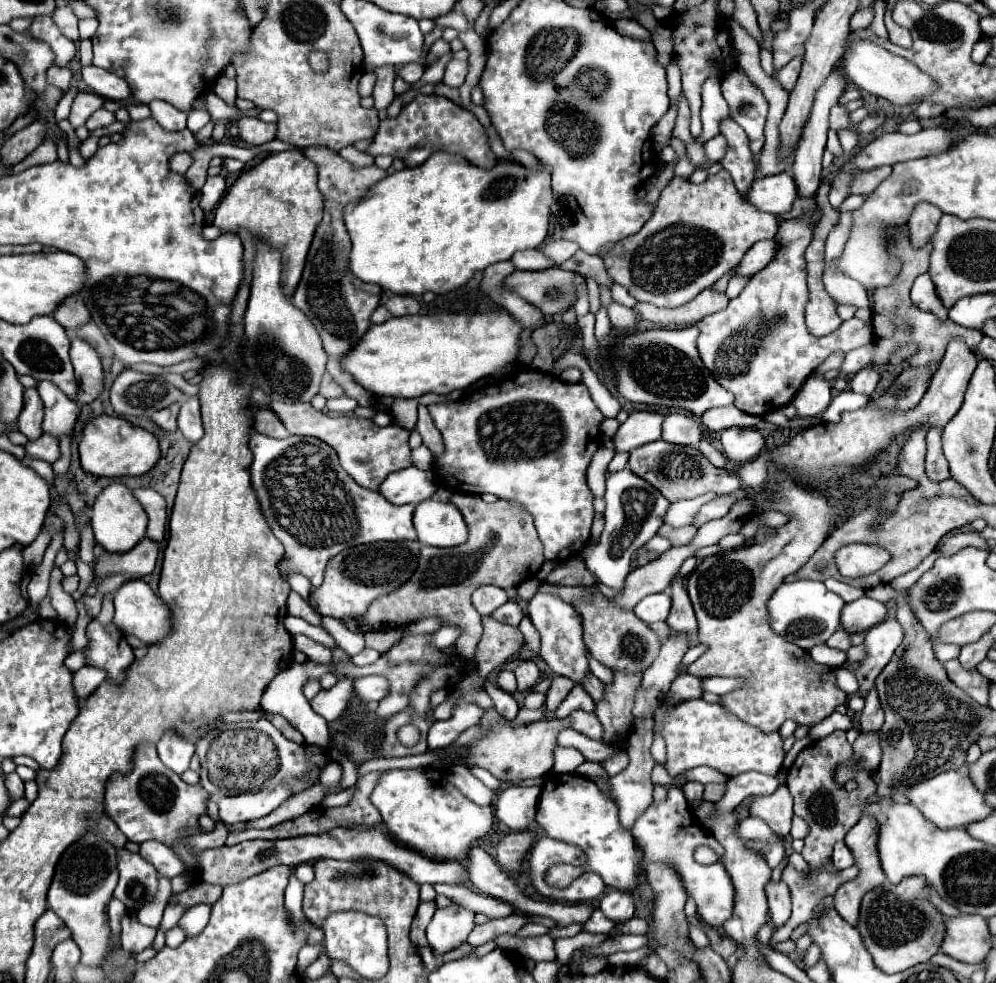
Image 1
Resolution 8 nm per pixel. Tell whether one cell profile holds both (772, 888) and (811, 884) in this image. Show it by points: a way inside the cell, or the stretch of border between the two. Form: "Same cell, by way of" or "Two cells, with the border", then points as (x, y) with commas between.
Two cells, with the border (774, 928), (785, 925), (791, 915), (790, 888), (782, 880)

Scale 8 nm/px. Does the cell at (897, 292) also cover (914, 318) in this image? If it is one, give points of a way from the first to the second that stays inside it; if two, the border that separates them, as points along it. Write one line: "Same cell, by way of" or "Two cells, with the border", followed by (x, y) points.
Same cell, by way of (903, 309)

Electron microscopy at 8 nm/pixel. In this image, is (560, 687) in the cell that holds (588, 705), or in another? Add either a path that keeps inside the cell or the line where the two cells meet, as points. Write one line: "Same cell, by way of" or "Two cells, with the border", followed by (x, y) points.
Two cells, with the border (554, 712), (574, 688), (575, 684)

